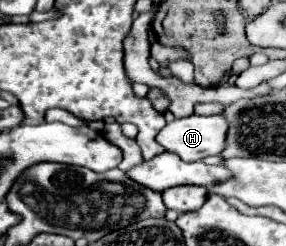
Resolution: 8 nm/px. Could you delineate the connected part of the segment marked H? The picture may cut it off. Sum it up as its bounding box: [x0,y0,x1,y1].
[157,116,227,162]

